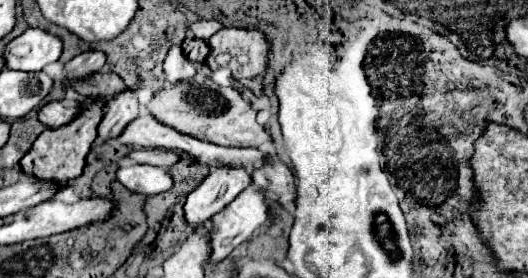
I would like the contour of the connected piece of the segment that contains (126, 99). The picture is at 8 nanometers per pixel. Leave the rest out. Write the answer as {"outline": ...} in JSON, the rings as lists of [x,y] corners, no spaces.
{"outline":[[[129,88],[111,100],[107,100],[105,114],[97,126],[97,140],[95,142],[109,142],[117,138],[125,126],[137,118],[137,90]]]}

